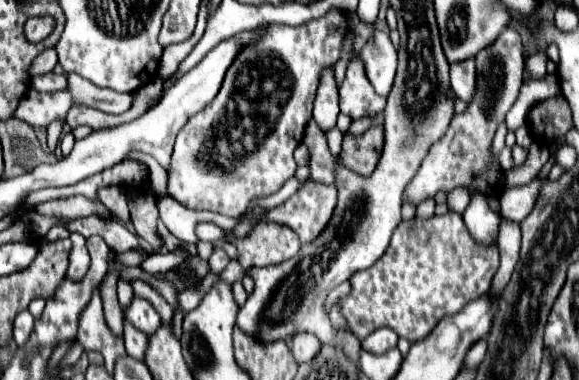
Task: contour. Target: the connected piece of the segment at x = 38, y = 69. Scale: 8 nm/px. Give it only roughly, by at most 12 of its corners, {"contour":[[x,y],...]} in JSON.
{"contour":[[47,48],[33,60],[29,76],[49,74],[57,52]]}

